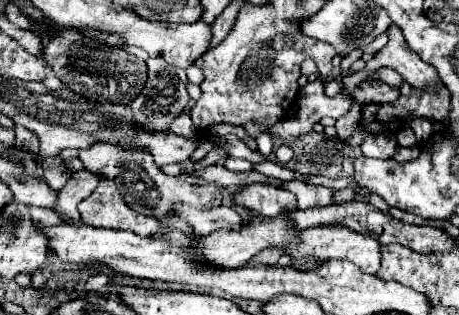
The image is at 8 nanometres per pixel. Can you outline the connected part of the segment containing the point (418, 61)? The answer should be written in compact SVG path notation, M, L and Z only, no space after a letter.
M395 23L387 29L387 37L389 37L389 43L367 63L363 71L343 79L347 93L351 93L353 87L359 85L361 81L365 81L371 71L381 67L395 69L409 85L431 85L431 81L439 85L439 73L435 73L435 67L425 63L419 55L415 55L415 51L409 49L409 45L405 43Z

